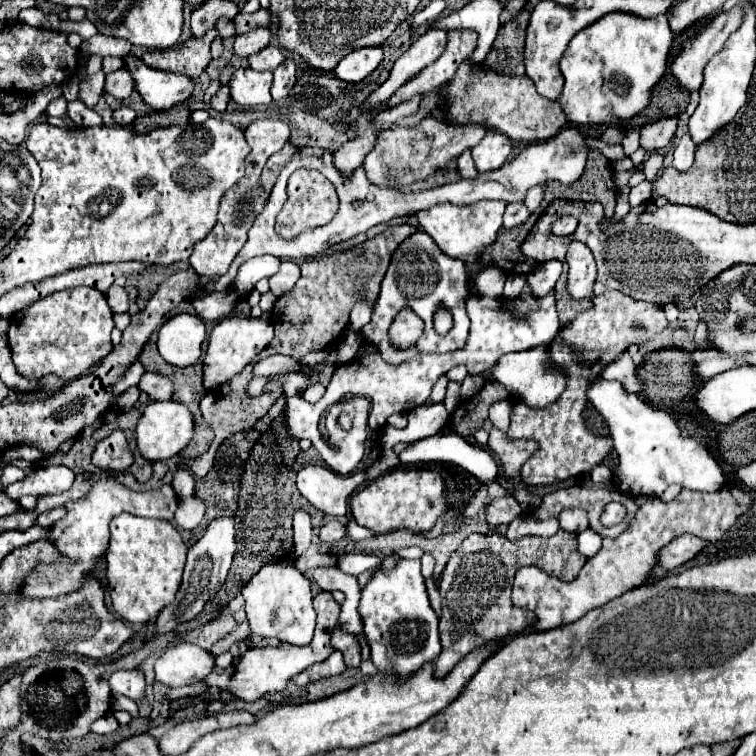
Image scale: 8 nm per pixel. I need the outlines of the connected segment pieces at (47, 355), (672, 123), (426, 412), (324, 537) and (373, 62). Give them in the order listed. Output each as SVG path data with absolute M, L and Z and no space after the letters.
M77 286L55 292L27 310L13 314L9 318L7 342L13 364L23 378L39 380L45 374L55 374L63 382L73 382L111 352L113 328L113 314L105 294L95 288Z
M663 118L653 124L645 124L641 128L641 148L645 152L657 152L671 144L677 128L677 118Z
M443 402L419 406L409 414L407 428L399 430L393 426L385 426L381 430L381 446L385 450L391 450L397 442L415 442L435 432L441 432L441 428L447 424L447 418L449 418L449 412L445 410Z
M329 520L327 524L321 526L319 530L319 540L321 542L327 542L327 544L333 544L337 540L341 540L345 534L345 524L339 522L339 520Z
M363 48L347 54L335 70L335 76L343 82L361 82L365 80L383 60L381 48Z

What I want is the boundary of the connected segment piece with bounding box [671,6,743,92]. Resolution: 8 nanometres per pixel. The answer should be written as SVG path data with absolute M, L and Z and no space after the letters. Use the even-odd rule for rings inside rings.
M739 6L719 12L693 42L685 44L683 52L671 64L671 74L685 90L693 92L703 84L707 62L723 48L725 40L739 28L739 22L743 22L743 10Z

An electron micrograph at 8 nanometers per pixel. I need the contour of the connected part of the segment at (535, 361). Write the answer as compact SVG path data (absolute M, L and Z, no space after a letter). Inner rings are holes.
M539 346L539 348L517 352L517 354L507 354L507 356L503 356L499 360L499 364L491 372L483 372L483 374L475 374L475 376L469 374L465 378L465 382L463 382L463 386L461 386L461 400L469 400L471 396L475 396L475 392L479 388L483 388L483 384L487 380L497 380L497 382L501 382L507 388L507 392L511 396L517 394L531 408L545 408L545 406L549 406L563 392L563 386L565 386L567 378L557 368L547 370L549 366L543 364L543 362L547 362L547 354L549 354L547 346Z

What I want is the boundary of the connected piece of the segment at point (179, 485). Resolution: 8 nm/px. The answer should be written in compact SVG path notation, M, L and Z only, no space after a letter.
M179 468L179 470L173 474L171 486L175 488L175 492L177 492L179 498L191 496L191 494L193 494L193 476L191 476L187 470L181 470L181 468Z

